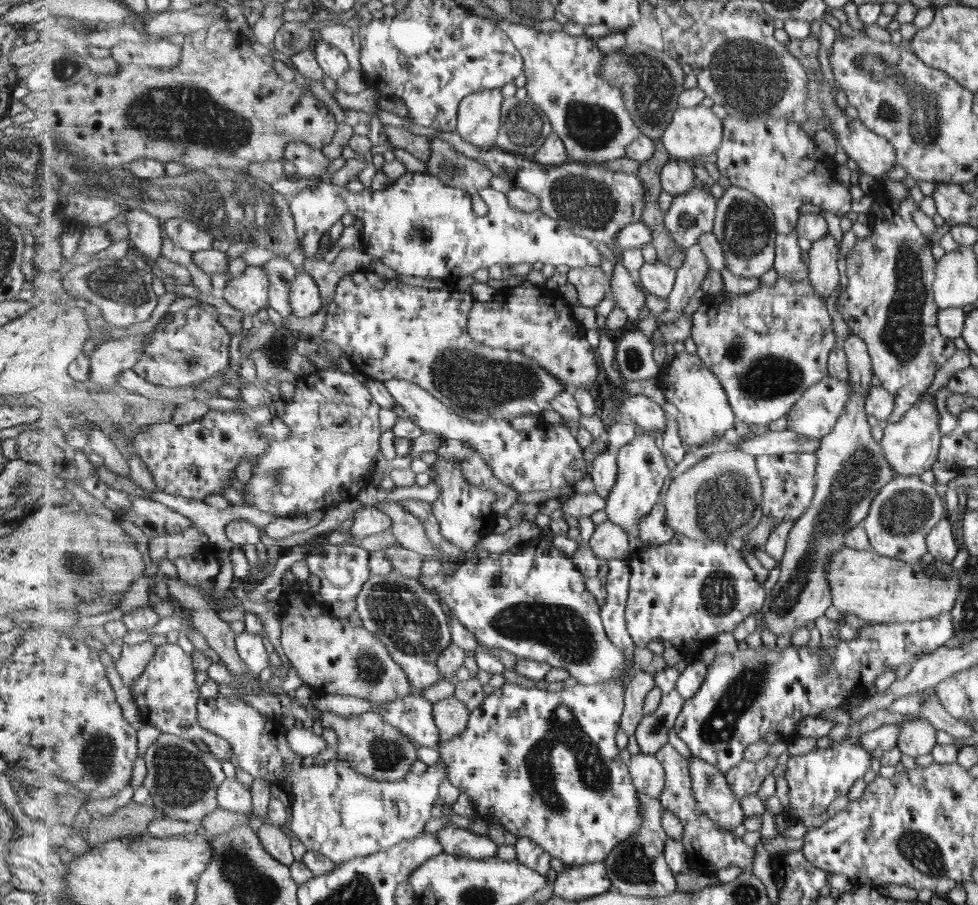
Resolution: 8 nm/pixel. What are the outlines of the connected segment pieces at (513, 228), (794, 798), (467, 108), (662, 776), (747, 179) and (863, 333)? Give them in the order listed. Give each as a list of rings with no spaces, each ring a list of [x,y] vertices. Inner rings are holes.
[[[409,172],[395,180],[393,186],[389,186],[387,190],[369,189],[360,193],[332,184],[329,180],[311,181],[290,200],[290,210],[296,223],[297,234],[309,258],[316,258],[317,252],[324,248],[329,228],[337,224],[345,214],[351,214],[364,225],[362,241],[365,251],[393,271],[405,276],[421,276],[421,278],[435,278],[435,280],[449,277],[463,278],[475,274],[481,268],[491,268],[495,264],[507,267],[521,266],[524,263],[534,266],[551,264],[555,267],[565,264],[571,269],[593,265],[607,266],[603,255],[593,246],[591,239],[564,228],[559,220],[554,220],[543,210],[538,209],[533,213],[516,210],[511,206],[507,193],[491,187],[483,188],[477,193],[488,208],[485,216],[477,216],[473,212],[473,198],[471,192],[466,189],[445,184],[430,172],[425,174]]]
[[[851,741],[829,749],[813,748],[809,753],[794,755],[787,761],[785,778],[789,786],[789,817],[801,822],[805,816],[824,818],[825,810],[837,796],[848,796],[851,788],[861,780],[873,766],[873,755],[863,747],[855,747]]]
[[[499,88],[467,96],[459,108],[456,131],[469,144],[482,149],[493,148],[502,128],[502,107],[505,102]]]
[[[639,752],[633,756],[633,764],[629,764],[629,768],[639,793],[645,792],[653,798],[660,798],[667,784],[667,774],[656,755]]]
[[[728,113],[722,120],[723,142],[715,153],[719,175],[730,178],[731,185],[755,193],[773,210],[778,231],[774,266],[777,274],[795,282],[807,280],[810,265],[801,258],[797,244],[801,206],[816,204],[834,213],[851,211],[851,190],[833,177],[838,164],[817,148],[814,136],[809,136],[800,123],[767,116],[737,117],[734,113]]]
[[[880,183],[871,195],[873,202],[866,218],[872,220],[874,230],[869,241],[860,241],[856,250],[850,252],[849,256],[857,262],[849,264],[847,287],[840,294],[835,307],[849,326],[849,331],[868,344],[874,374],[880,379],[881,385],[887,389],[887,392],[894,396],[894,421],[901,419],[905,412],[917,402],[925,389],[933,382],[935,372],[953,354],[955,346],[950,338],[943,338],[942,333],[938,331],[938,305],[933,299],[935,260],[931,258],[925,238],[919,234],[919,230],[915,228],[911,220],[911,213],[919,211],[919,206],[909,193],[902,201],[890,198]]]

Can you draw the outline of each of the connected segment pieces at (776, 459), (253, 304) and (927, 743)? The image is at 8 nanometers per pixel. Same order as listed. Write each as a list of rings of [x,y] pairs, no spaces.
[[[785,453],[758,456],[758,471],[764,488],[763,514],[772,518],[775,526],[787,520],[798,520],[811,506],[818,487],[818,456],[816,453]]]
[[[247,266],[243,274],[230,279],[223,288],[224,300],[243,316],[254,319],[269,308],[271,280],[263,266]]]
[[[921,717],[900,721],[896,747],[913,760],[920,754],[929,754],[936,744],[935,731],[936,728]]]

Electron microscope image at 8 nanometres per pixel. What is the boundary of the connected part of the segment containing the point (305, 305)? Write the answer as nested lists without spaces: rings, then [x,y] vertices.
[[[306,270],[297,274],[293,280],[290,298],[294,315],[299,318],[309,318],[322,308],[323,298],[320,295],[319,285]]]

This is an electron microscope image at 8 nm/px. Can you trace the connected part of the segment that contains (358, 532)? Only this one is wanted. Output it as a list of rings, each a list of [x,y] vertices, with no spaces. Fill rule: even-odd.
[[[363,507],[352,518],[351,535],[357,540],[365,540],[371,534],[379,534],[384,530],[394,528],[394,522],[390,516],[381,511],[378,507]]]

